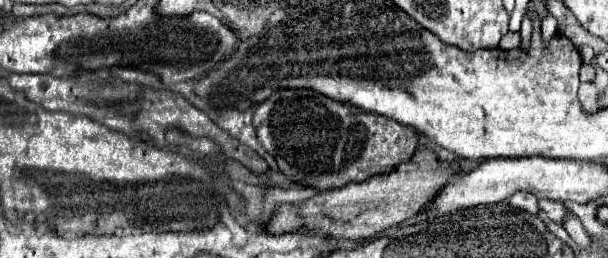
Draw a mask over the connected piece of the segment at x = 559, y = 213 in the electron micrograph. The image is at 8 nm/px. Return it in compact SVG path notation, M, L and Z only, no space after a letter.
M542 199L538 205L540 205L540 209L542 209L552 221L556 221L558 225L564 225L564 219L566 219L566 215L568 215L568 209L564 207L564 203L560 203L560 201L550 201L550 199Z

